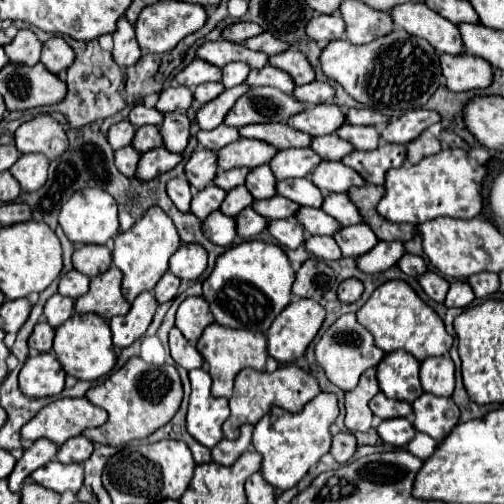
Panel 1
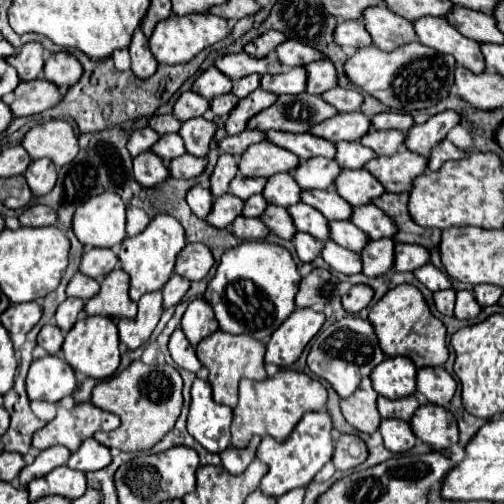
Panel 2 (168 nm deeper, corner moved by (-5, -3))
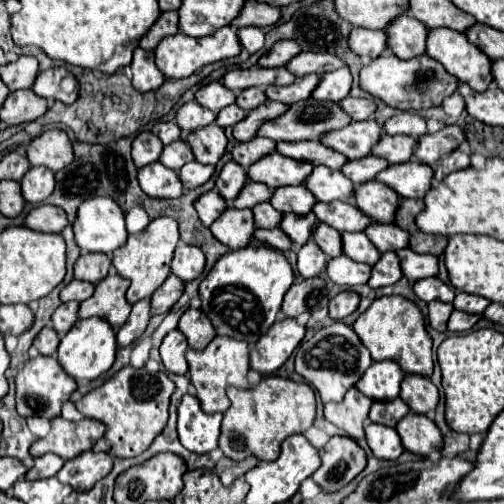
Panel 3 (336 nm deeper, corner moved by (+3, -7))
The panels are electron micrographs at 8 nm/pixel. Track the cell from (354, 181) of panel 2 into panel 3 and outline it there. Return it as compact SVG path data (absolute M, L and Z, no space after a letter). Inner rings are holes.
M368 181L356 185L356 195L352 197L352 203L360 207L360 211L364 211L372 221L392 223L398 207L398 195L378 181Z

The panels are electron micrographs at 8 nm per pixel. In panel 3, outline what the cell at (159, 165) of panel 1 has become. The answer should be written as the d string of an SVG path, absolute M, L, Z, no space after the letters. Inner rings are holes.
M198 161L186 163L186 165L178 171L180 181L184 183L184 191L186 191L186 189L194 189L194 187L206 183L206 181L212 177L212 173L214 173L214 167L202 165L202 163L198 163Z

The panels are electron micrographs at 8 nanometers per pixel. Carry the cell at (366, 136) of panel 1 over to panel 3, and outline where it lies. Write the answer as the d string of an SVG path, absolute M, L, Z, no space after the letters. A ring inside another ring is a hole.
M382 135L376 147L372 147L372 155L388 159L388 163L406 163L412 159L416 139L408 135Z

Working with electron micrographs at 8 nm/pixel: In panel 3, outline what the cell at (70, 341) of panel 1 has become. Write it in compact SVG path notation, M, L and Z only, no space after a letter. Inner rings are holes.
M90 317L90 319L78 319L74 323L74 327L60 339L56 355L58 355L58 363L70 377L92 381L100 373L104 373L112 367L114 357L116 357L116 347L118 347L116 335L114 335L110 323L100 317Z

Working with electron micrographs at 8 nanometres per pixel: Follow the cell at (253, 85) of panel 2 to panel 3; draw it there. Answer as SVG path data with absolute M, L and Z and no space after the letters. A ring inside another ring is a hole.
M248 87L248 91L240 91L236 95L236 105L242 107L244 111L250 111L250 109L258 107L264 101L266 101L264 87Z

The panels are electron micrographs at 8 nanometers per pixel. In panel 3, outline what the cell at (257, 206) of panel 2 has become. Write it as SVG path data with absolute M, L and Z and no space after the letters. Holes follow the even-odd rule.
M258 203L254 209L254 223L256 227L264 227L264 229L274 229L278 227L280 219L282 219L282 213L278 213L270 203Z

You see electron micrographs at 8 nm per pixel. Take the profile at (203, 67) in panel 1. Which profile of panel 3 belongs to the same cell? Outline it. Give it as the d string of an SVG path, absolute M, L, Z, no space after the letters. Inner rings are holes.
M210 81L208 85L196 91L196 101L210 111L220 111L222 107L234 103L234 99L236 99L236 93L226 89L220 81Z

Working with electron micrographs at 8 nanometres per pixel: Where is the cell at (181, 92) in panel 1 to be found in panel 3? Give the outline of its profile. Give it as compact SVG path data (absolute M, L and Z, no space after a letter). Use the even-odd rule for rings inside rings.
M188 101L188 103L184 103L176 111L176 121L178 121L178 125L180 125L182 131L200 129L204 125L210 125L214 119L216 119L216 113L200 107L196 101Z

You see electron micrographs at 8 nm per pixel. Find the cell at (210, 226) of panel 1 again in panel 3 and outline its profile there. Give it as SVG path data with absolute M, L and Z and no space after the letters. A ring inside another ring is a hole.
M256 229L254 231L254 241L260 241L264 245L270 245L274 249L280 249L280 251L286 251L286 249L292 249L292 241L280 231L280 229Z

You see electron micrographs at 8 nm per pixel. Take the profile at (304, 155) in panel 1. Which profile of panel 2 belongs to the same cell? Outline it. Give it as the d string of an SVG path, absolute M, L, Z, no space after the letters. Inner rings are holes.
M308 159L302 161L300 167L292 173L296 183L300 183L302 189L330 189L340 175L340 165L334 159Z

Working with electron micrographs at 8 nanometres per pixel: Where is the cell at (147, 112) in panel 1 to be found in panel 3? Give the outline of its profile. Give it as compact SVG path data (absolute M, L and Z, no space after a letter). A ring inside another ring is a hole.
M158 121L158 123L154 123L152 133L158 135L164 145L180 139L180 127L174 121Z

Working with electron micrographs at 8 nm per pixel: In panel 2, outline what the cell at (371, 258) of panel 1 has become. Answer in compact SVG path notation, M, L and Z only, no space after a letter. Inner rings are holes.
M396 243L396 269L394 271L416 271L416 267L422 267L426 263L430 263L430 251L426 247Z

